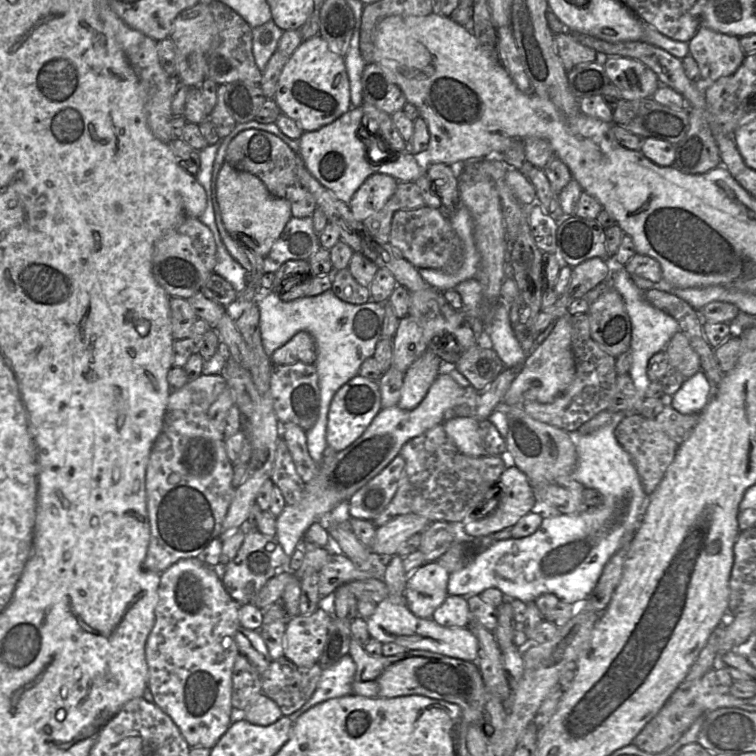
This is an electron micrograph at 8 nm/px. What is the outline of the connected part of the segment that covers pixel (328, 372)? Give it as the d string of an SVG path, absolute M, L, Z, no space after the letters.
M332 289L319 295L302 297L293 301L283 301L274 291L264 292L257 299L260 312L259 327L262 345L267 356L271 357L273 352L286 344L299 331L308 332L314 339L316 345L315 365L320 388L320 409L319 416L314 426L306 432L307 448L312 459L317 463L322 463L323 451L328 446L326 441L326 427L328 412L331 400L337 390L350 379L359 374L359 369L364 360L372 357L375 347L382 334L385 309L383 303L370 300L364 304L351 304L339 299Z

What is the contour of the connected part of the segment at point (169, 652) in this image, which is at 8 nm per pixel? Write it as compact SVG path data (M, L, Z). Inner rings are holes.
M198 557L180 559L160 574L158 587L158 602L155 607L155 622L146 641L146 662L148 665L148 687L153 695L153 702L166 713L179 728L182 736L192 747L204 747L211 749L222 735L228 730L231 724L232 711L232 671L237 656L240 654L236 643L235 635L240 627L239 604L231 598L226 591L220 574L215 570L219 567L212 567L201 561Z

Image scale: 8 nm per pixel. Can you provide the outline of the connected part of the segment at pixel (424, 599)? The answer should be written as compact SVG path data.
M438 561L426 562L406 580L404 602L419 618L431 618L448 596L450 573Z

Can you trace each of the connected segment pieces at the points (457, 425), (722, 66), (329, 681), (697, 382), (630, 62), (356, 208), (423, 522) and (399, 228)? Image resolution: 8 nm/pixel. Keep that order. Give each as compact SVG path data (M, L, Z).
M453 417L442 423L450 440L463 454L471 457L487 455L475 417Z
M701 25L693 38L688 42L689 54L695 59L700 70L700 79L696 85L704 94L704 88L719 78L732 75L743 63L746 53L736 36L714 31Z
M349 654L330 668L322 670L312 697L299 710L288 716L290 720L294 723L299 716L319 703L353 694L352 683L355 672L356 665Z
M699 371L684 381L673 395L671 406L681 414L701 413L710 401L713 386L706 375Z
M608 56L603 65L605 72L623 100L651 97L660 86L657 75L642 62L622 56Z
M374 173L369 176L348 204L354 217L363 222L380 211L395 193L398 182L387 174Z
M409 513L399 515L376 528L370 551L380 557L397 555L399 546L416 533L422 533L430 524L425 517Z
M424 206L397 211L391 222L389 243L417 269L429 268L447 273L456 272L464 260L464 249L443 209Z

